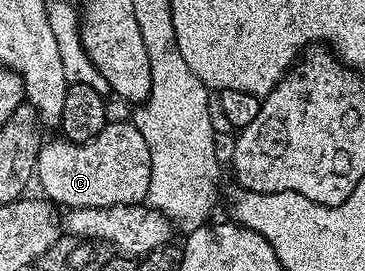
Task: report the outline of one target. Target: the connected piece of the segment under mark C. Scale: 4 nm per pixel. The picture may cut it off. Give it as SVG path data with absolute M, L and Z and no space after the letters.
M131 122L125 124L106 123L104 130L86 144L73 144L67 139L57 138L53 145L43 152L43 168L49 171L49 180L41 184L46 197L65 210L75 208L110 208L140 204L148 197L151 186L151 150L143 142L143 134Z

